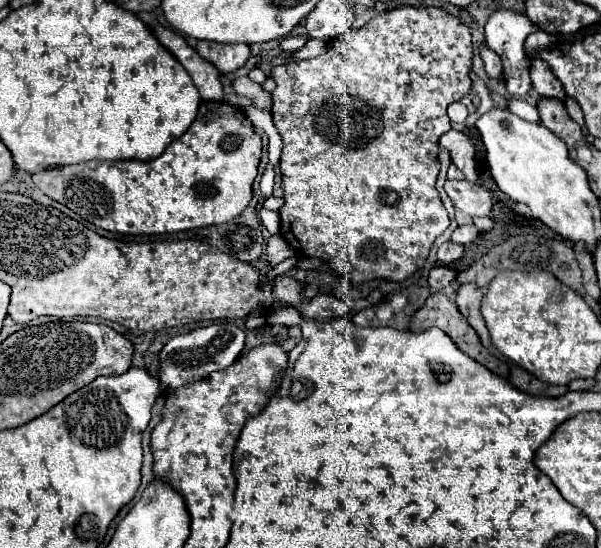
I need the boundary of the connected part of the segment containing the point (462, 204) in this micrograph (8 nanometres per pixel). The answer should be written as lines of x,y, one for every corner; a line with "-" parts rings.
446,181
444,191
448,193
456,209
472,217
488,215
492,209
492,197
480,185
470,185
468,181

